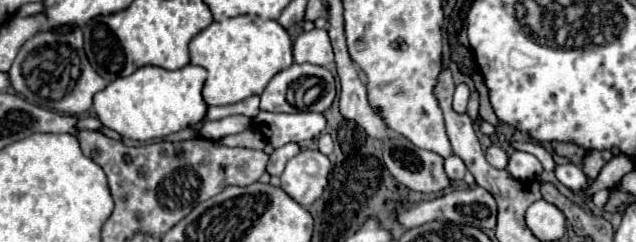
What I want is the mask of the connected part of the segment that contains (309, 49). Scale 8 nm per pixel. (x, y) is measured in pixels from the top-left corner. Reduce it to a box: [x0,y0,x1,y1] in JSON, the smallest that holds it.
[293,29,333,67]

